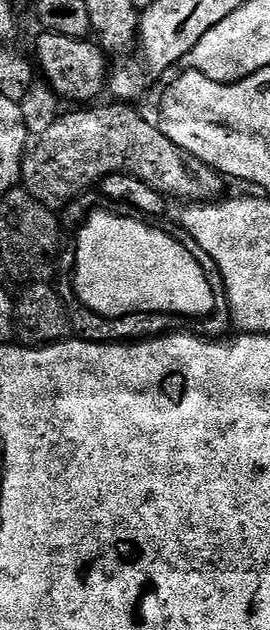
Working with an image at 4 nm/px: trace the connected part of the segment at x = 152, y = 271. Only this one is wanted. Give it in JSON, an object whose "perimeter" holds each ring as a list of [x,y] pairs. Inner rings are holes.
{"perimeter":[[[102,208],[96,209],[88,215],[87,220],[80,225],[80,228],[76,233],[78,236],[77,244],[75,243],[74,249],[72,273],[75,298],[90,310],[109,318],[117,318],[131,313],[167,313],[176,317],[178,317],[178,315],[191,316],[196,318],[196,320],[201,320],[212,314],[215,309],[213,290],[211,290],[205,272],[203,272],[203,268],[201,268],[201,265],[199,265],[195,256],[193,256],[193,254],[191,254],[191,252],[189,252],[189,250],[187,250],[187,248],[185,248],[170,231],[165,232],[159,228],[145,224],[147,222],[142,219],[139,220],[127,218],[125,216],[117,216],[111,212],[102,210]]]}

